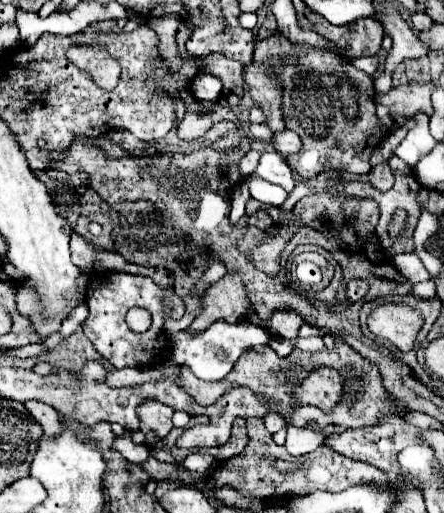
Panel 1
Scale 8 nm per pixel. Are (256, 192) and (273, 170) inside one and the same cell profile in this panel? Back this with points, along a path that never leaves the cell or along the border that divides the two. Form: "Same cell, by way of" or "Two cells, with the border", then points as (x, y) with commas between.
Two cells, with the border (252, 176), (259, 176), (263, 179), (269, 180), (271, 183), (274, 183), (275, 185), (280, 185), (288, 194)

